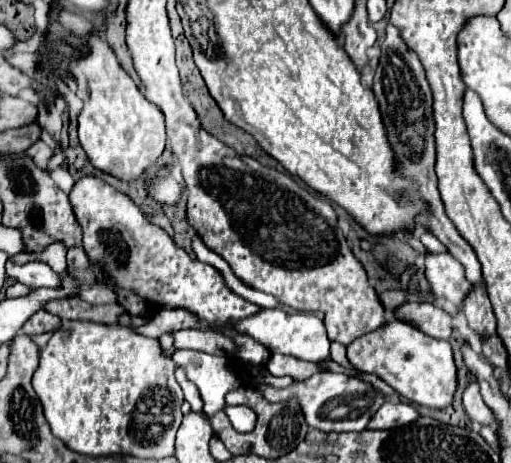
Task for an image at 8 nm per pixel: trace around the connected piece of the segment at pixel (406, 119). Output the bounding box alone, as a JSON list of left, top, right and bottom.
[373,24,483,286]

